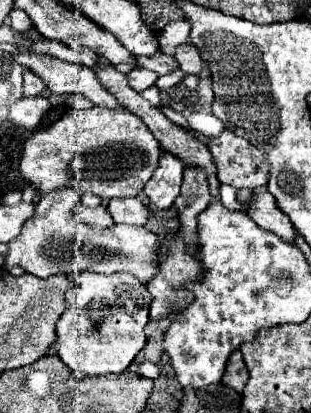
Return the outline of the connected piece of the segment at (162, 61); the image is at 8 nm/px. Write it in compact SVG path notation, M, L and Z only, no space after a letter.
M158 52L158 56L154 56L154 58L138 58L138 62L140 62L142 68L154 70L154 72L160 74L160 76L164 76L164 74L168 74L170 70L176 70L176 68L178 68L176 60L174 60L172 56L162 54L162 52Z

